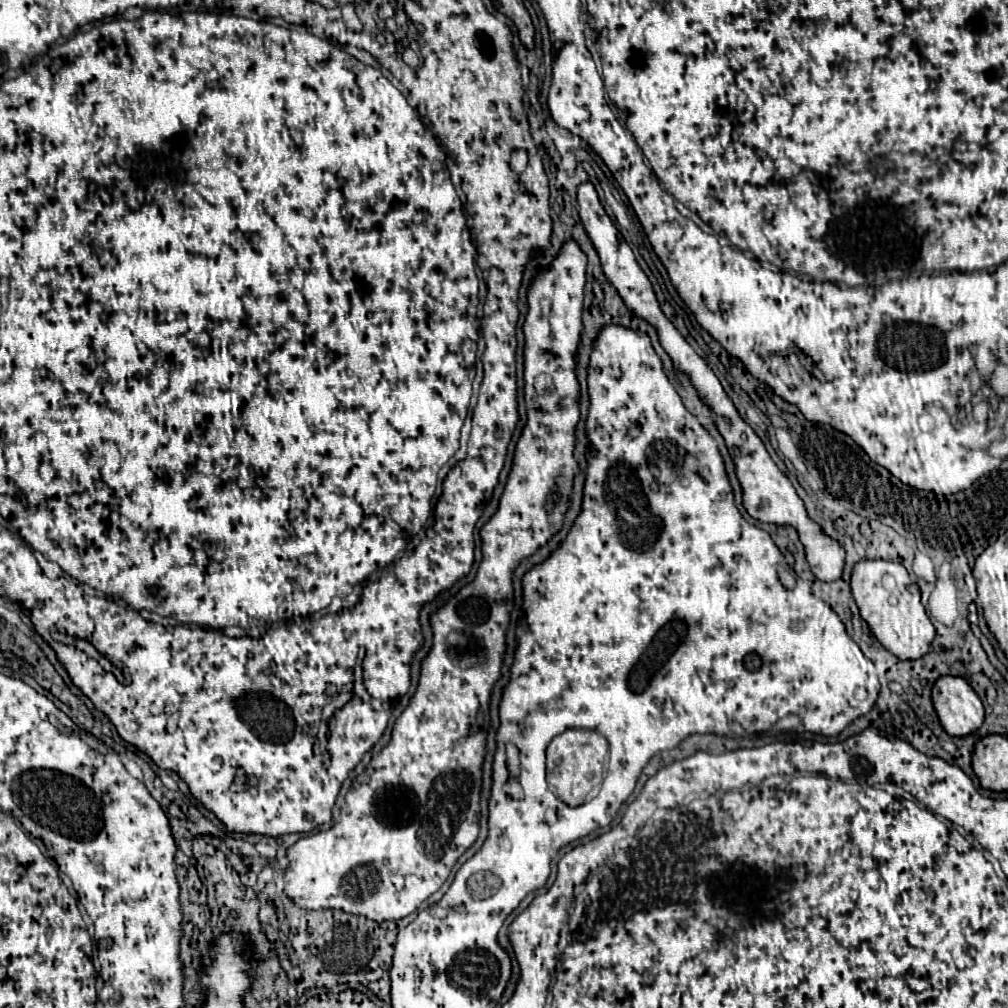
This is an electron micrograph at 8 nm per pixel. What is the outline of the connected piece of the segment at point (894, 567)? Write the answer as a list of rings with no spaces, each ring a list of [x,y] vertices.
[[[859,560],[853,566],[849,584],[861,618],[869,624],[883,648],[903,660],[917,660],[929,650],[929,644],[935,638],[935,628],[925,614],[919,588],[911,582],[903,564],[891,560]]]

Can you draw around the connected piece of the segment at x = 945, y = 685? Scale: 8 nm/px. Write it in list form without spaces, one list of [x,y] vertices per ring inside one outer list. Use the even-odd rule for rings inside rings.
[[[941,676],[933,686],[933,706],[951,736],[973,734],[983,724],[983,702],[961,676]]]

